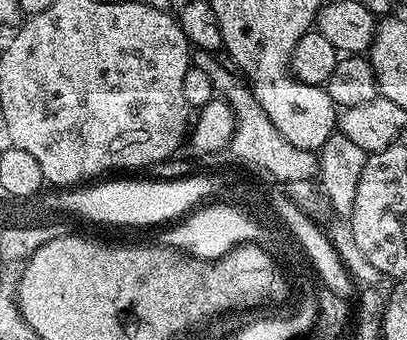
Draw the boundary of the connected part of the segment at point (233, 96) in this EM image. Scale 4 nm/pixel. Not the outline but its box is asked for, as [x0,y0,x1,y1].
[196,55,319,185]

